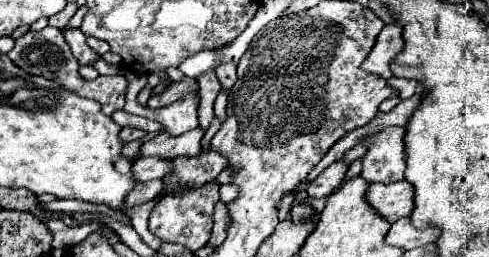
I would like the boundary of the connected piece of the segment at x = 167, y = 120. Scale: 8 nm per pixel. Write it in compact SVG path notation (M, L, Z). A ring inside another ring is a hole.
M126 71L128 88L127 101L125 101L125 111L133 115L141 115L147 119L153 119L163 125L165 133L171 137L177 137L179 133L187 133L189 129L195 129L199 125L197 121L197 107L199 107L199 97L183 97L171 105L159 107L159 109L149 109L137 103L137 93L135 90L141 90L147 84L147 75L143 73L133 73ZM138 78L138 79L135 79Z

